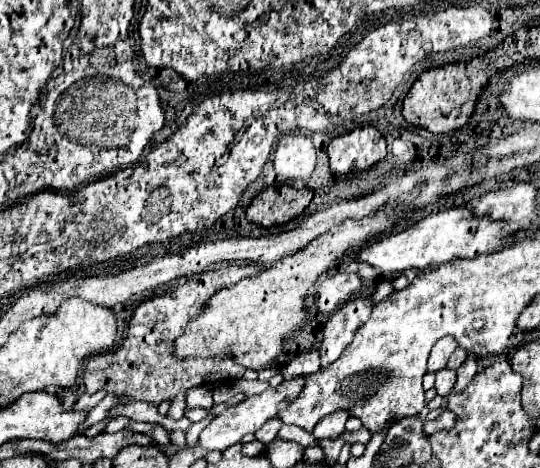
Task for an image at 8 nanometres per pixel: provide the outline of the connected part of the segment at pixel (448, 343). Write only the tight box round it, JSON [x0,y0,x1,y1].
[428,337,456,375]

